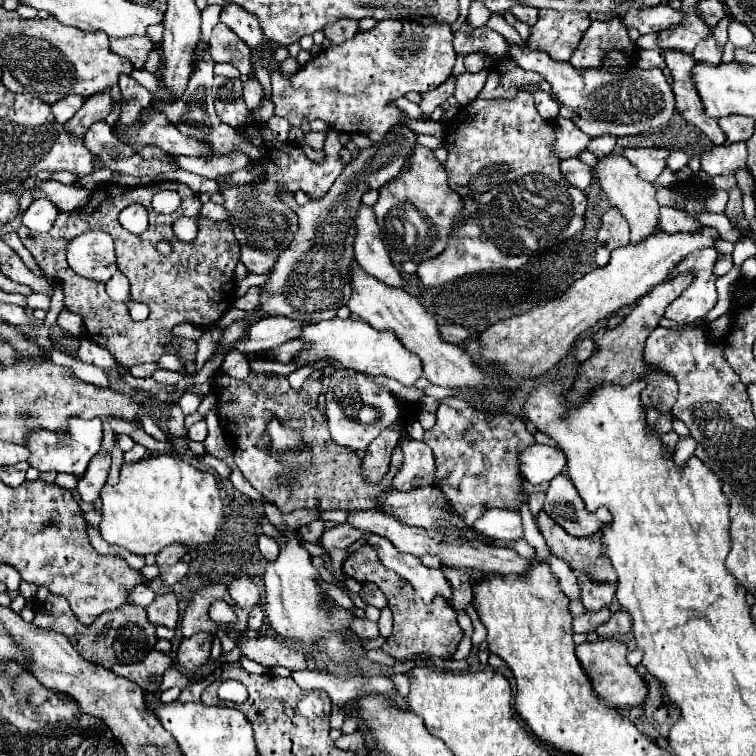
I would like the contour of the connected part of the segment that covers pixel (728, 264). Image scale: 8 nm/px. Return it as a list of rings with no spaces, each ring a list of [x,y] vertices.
[[[719,255],[713,272],[717,277],[727,274],[733,267],[732,257],[729,255]]]

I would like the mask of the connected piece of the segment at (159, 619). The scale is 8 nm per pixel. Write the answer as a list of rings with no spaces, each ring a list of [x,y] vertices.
[[[165,593],[159,595],[149,607],[147,607],[147,617],[153,625],[165,625],[167,629],[177,627],[179,619],[179,605],[175,593]]]

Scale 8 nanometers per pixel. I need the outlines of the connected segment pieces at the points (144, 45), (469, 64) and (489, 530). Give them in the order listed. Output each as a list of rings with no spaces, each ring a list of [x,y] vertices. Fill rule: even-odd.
[[[123,37],[123,39],[109,39],[109,47],[113,53],[129,59],[135,69],[143,69],[143,63],[153,51],[149,37]]]
[[[469,53],[469,55],[465,57],[465,69],[467,69],[469,73],[479,73],[479,71],[485,67],[483,57],[485,57],[485,53]]]
[[[493,509],[481,515],[475,523],[473,529],[477,533],[483,533],[491,539],[521,539],[523,529],[521,529],[521,515],[517,511],[507,511],[507,509]]]

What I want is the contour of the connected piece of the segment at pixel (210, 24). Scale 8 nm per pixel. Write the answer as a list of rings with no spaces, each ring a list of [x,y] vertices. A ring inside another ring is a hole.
[[[209,5],[203,9],[203,25],[201,25],[201,41],[199,41],[199,49],[205,47],[205,43],[209,41],[211,29],[219,23],[219,15],[221,15],[221,7],[219,5]]]

